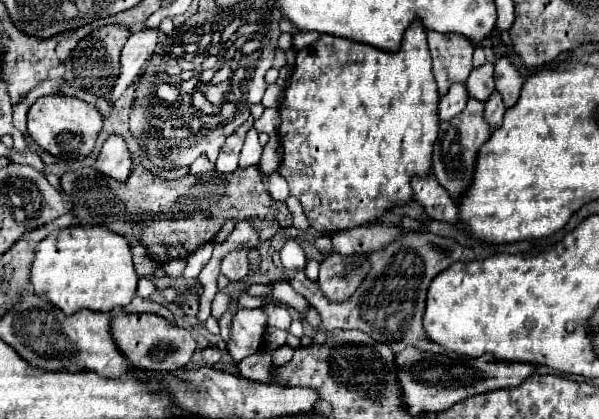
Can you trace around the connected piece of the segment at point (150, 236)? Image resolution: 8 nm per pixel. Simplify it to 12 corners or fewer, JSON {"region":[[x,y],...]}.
{"region":[[258,166],[126,184],[66,172],[82,226],[186,258],[226,220],[274,220]]}

